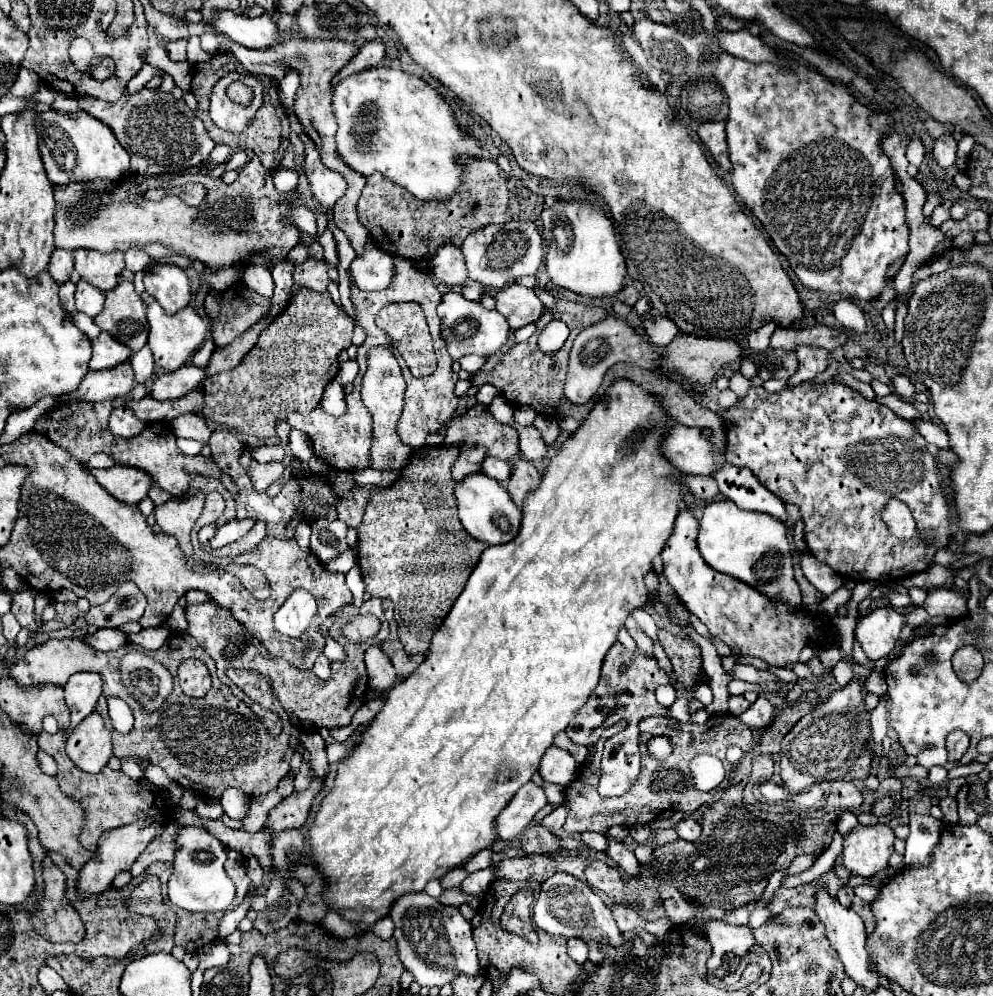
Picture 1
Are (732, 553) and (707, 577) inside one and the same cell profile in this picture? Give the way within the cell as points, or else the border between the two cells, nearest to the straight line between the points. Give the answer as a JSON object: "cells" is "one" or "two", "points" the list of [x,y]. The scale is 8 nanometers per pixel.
{"cells":"two","points":[[696,534],[699,552],[703,560],[713,570],[728,574],[733,578],[738,578],[741,582],[745,582],[745,584],[754,588]]}

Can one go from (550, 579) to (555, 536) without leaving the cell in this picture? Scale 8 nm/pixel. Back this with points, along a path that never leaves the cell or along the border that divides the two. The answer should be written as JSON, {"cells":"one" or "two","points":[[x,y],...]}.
{"cells":"one","points":[[551,557]]}

